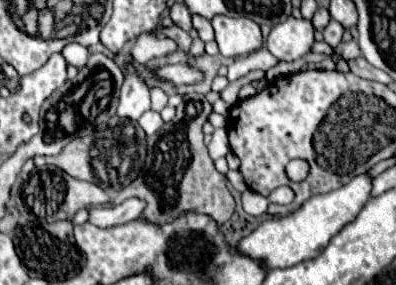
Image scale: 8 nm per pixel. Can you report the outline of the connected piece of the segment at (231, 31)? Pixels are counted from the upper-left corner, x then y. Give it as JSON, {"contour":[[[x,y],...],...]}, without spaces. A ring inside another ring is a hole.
{"contour":[[[214,16],[212,26],[216,32],[216,42],[218,42],[220,54],[226,58],[248,56],[248,54],[260,50],[264,44],[260,26],[248,18]]]}

